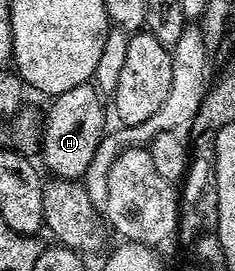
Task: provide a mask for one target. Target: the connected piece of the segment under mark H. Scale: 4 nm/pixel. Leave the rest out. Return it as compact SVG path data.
M95 84L79 85L65 93L55 94L52 106L48 109L48 117L46 113L46 124L44 125L44 140L42 142L42 158L44 157L44 165L49 169L53 178L62 180L76 181L83 178L90 167L91 160L94 157L95 149L106 134L104 128L104 105L100 102L102 93L97 89Z

